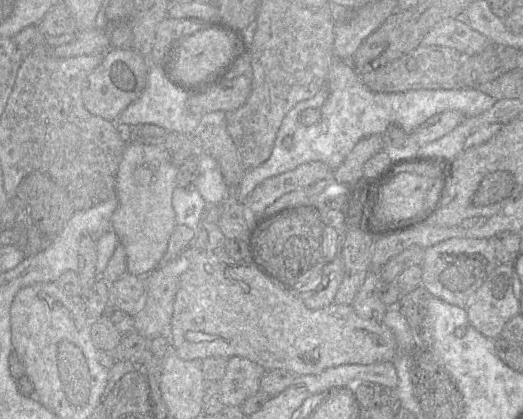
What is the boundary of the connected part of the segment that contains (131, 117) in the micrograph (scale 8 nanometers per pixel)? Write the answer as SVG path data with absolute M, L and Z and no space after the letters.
M149 63L146 86L142 94L131 102L119 115L117 122L135 126L138 124L153 124L163 127L168 132L179 132L197 135L201 127L210 125L225 125L228 112L213 111L194 116L186 107L188 95L176 88L171 82L165 68Z

